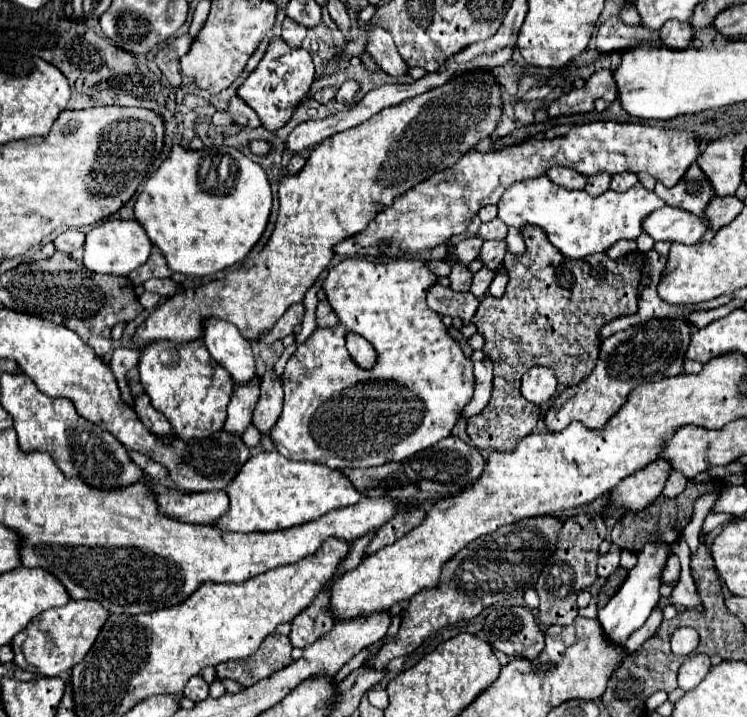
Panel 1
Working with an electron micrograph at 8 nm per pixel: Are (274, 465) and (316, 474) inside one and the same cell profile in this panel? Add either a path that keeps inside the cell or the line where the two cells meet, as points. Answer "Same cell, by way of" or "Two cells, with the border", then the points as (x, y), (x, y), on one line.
Same cell, by way of (283, 484), (314, 480)

